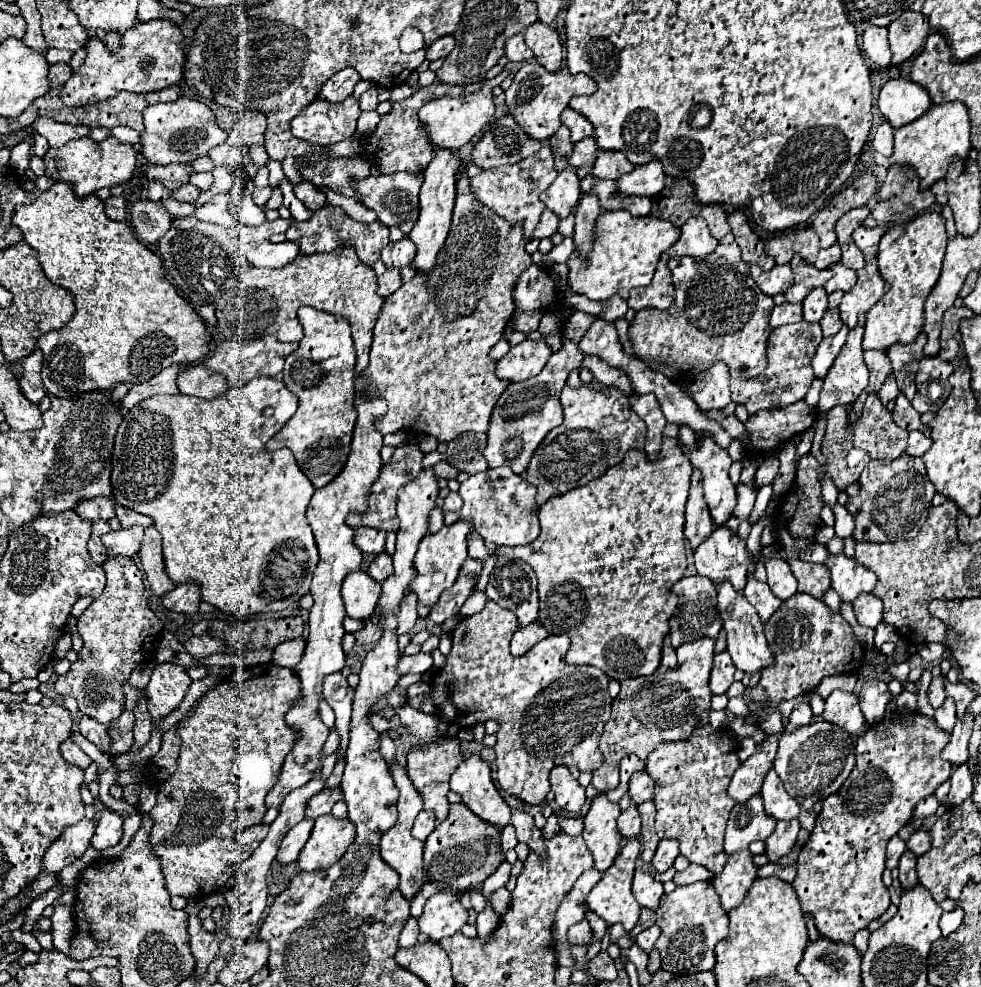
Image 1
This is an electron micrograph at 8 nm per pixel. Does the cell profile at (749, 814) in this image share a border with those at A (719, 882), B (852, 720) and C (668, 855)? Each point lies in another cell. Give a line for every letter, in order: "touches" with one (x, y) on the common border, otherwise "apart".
A: touches (738, 850)
B: apart
C: apart

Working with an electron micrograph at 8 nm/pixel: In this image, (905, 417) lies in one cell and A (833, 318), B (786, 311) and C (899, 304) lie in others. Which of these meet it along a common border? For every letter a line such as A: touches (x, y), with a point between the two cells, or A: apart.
A: apart
B: apart
C: apart

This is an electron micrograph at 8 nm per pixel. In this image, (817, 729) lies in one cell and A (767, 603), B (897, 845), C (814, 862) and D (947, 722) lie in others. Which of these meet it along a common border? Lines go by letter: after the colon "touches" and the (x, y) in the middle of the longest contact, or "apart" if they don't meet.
A: apart
B: apart
C: touches (848, 775)
D: apart

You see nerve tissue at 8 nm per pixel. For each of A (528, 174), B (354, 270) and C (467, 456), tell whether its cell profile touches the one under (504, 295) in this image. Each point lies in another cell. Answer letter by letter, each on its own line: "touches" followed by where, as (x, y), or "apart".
A: touches (496, 211)
B: touches (372, 340)
C: touches (465, 433)

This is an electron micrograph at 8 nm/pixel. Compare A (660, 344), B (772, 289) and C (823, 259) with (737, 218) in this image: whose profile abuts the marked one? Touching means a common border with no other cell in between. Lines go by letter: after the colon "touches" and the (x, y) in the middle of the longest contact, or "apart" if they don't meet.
A: touches (741, 254)
B: touches (767, 270)
C: apart

